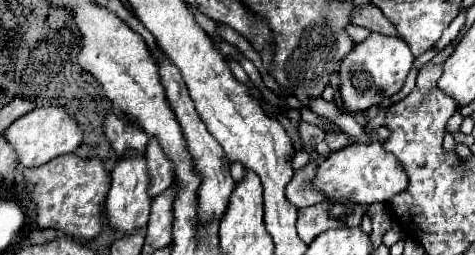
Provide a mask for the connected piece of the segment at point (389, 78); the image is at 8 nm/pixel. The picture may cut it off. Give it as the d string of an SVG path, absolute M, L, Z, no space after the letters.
M370 33L362 43L356 43L352 53L340 63L340 95L348 111L366 111L374 105L380 105L386 97L398 93L412 69L414 55L410 47L400 37L388 37Z

